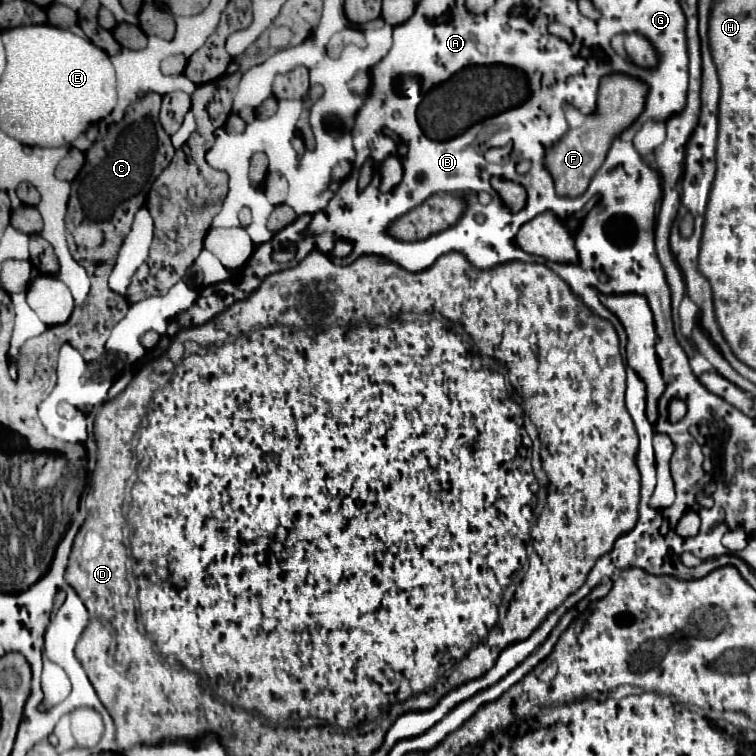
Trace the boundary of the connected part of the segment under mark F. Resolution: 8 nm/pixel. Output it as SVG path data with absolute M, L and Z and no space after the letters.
M609 75L609 77L601 79L597 111L593 115L587 115L585 123L581 127L569 129L545 153L545 169L551 173L551 177L555 181L557 195L579 197L587 189L591 177L597 173L597 169L605 161L605 155L609 151L611 141L625 127L629 127L639 117L639 113L643 111L645 95L647 95L647 85L637 81L637 79L633 79L633 77Z

